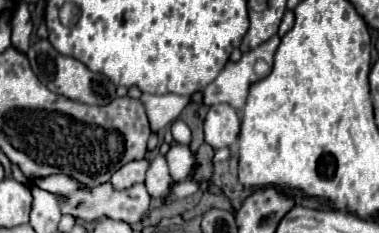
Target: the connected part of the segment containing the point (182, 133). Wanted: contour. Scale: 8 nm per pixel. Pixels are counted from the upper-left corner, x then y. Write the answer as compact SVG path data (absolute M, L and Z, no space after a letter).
M178 119L172 124L171 132L173 139L176 142L184 145L190 145L192 134L189 127L182 122L182 120Z

